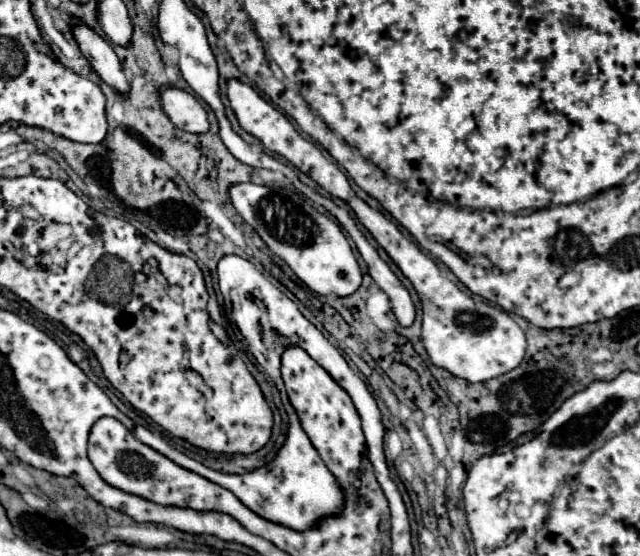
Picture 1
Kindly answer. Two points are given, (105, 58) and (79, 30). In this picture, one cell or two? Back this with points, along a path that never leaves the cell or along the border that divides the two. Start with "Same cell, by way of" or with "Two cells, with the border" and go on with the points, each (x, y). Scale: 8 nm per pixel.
Same cell, by way of (92, 46)

